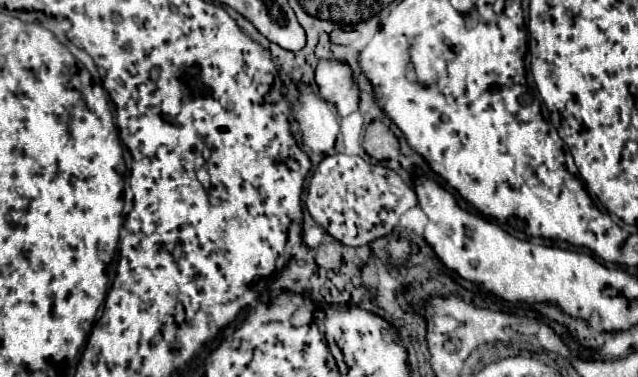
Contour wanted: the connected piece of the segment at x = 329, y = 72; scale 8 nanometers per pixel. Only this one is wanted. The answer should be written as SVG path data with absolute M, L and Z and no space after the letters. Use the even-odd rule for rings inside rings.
M321 58L315 68L315 84L323 100L335 104L339 116L359 108L359 88L353 68L337 58Z

